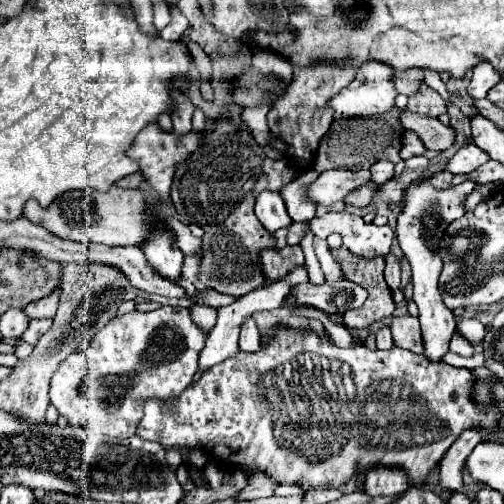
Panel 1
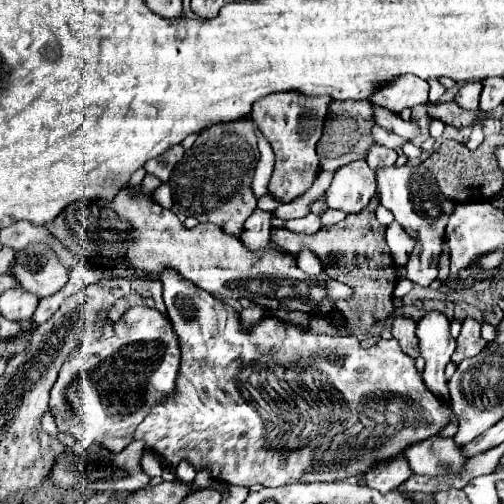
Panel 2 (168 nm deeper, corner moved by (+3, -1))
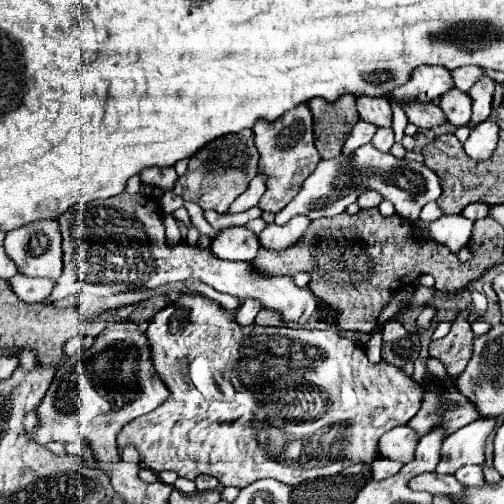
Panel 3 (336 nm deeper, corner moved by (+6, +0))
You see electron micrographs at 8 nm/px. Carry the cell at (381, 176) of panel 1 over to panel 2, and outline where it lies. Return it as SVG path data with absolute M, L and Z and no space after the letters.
M376 142L368 148L368 156L366 156L368 164L370 164L374 170L376 170L378 166L392 166L392 164L396 162L396 158L398 158L398 152L396 152L396 150L386 148L386 146L380 146L380 144L376 144Z

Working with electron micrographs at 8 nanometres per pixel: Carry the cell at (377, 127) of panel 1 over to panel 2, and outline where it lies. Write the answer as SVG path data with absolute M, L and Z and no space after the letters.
M368 100L362 102L334 102L328 108L326 114L326 124L324 124L324 134L318 140L318 156L320 156L320 170L338 170L340 166L366 158L366 150L372 144L372 132L370 128L374 126L372 120L372 106Z

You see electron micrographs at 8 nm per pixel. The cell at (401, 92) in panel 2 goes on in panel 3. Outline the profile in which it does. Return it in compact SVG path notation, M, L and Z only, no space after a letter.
M417 67L413 71L409 83L397 87L397 91L391 91L391 99L401 109L411 103L431 103L433 99L441 97L453 87L451 73L443 67Z

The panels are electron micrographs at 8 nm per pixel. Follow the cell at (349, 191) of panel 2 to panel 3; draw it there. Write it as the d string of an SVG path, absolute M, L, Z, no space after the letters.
M365 189L359 197L357 197L357 201L355 201L357 205L359 205L359 209L369 209L369 207L377 207L379 203L381 203L381 195L377 195L377 191L371 191L371 189Z

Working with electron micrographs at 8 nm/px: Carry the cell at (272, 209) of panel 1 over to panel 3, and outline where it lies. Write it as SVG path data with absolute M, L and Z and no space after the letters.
M227 227L213 239L211 249L221 259L253 261L259 249L259 239L247 227Z

